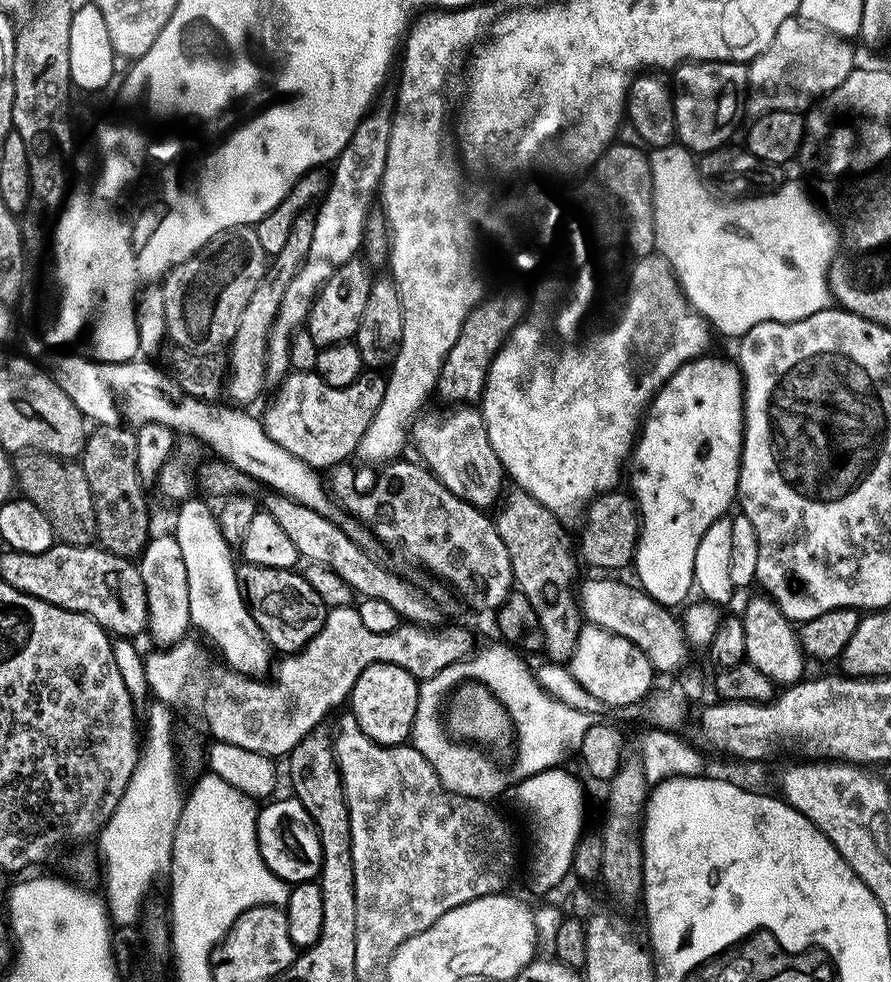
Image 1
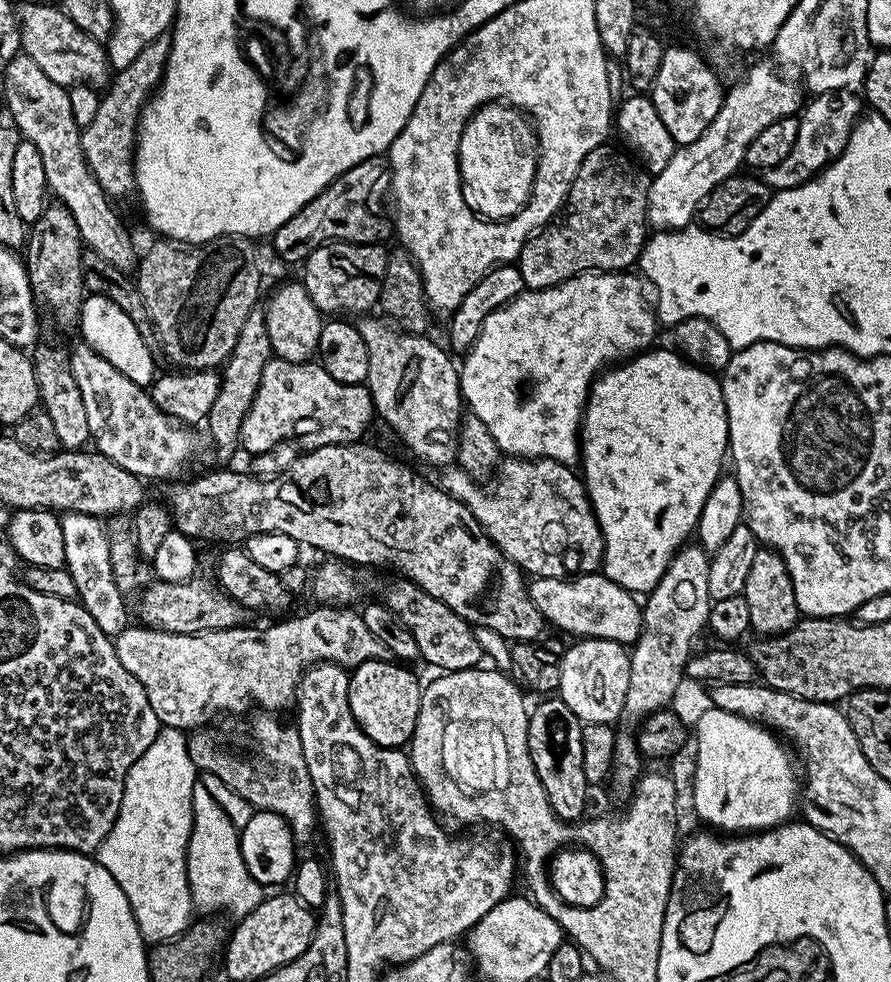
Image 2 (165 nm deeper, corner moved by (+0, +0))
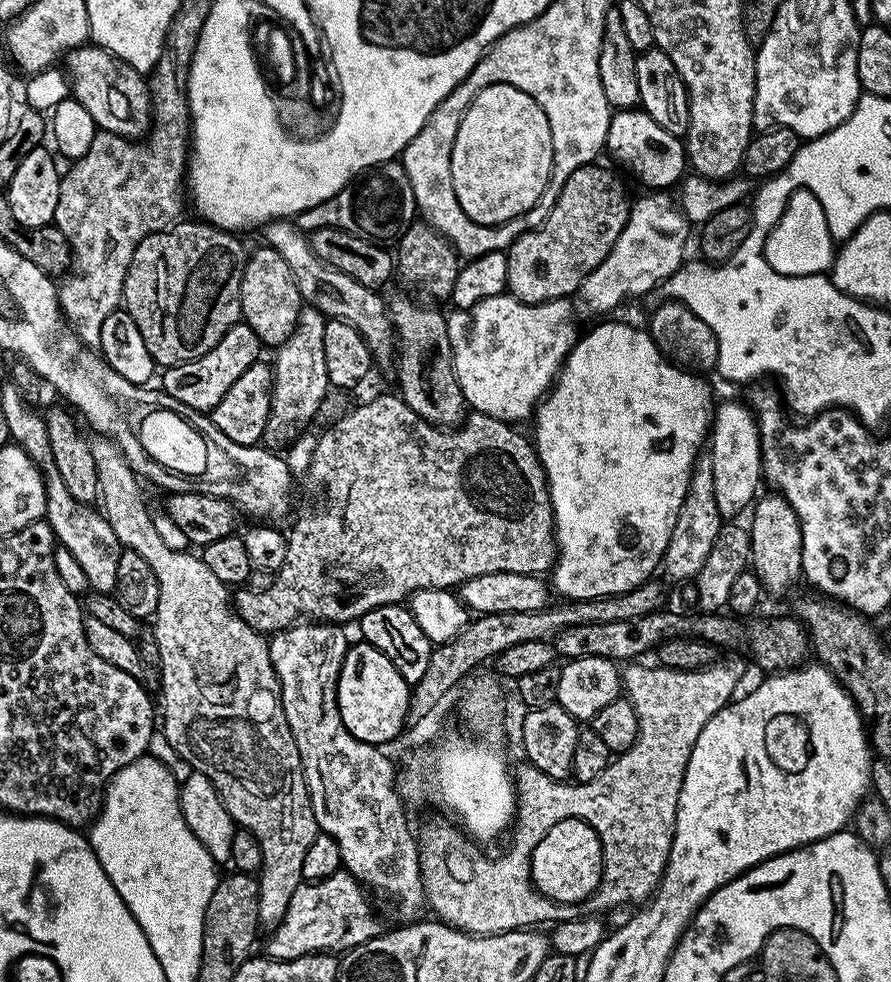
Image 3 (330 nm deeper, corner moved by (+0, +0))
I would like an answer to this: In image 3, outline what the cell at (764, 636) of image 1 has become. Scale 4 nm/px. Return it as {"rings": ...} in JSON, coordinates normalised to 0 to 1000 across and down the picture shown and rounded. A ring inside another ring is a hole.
{"rings":[[[863,500],[863,505],[854,504],[843,514],[844,534],[840,538],[842,548],[843,581],[855,593],[859,604],[875,607],[889,599],[889,594],[900,587],[900,540],[896,532],[896,523],[882,511],[882,507],[874,501]]]}

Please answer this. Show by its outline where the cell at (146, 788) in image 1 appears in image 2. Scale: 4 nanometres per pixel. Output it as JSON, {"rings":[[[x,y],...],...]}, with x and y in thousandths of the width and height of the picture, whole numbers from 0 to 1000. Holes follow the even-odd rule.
{"rings":[[[181,740],[164,768],[146,780],[132,833],[108,865],[107,875],[137,902],[157,954],[167,962],[195,957],[218,937],[209,870],[215,848],[215,814],[222,783],[213,772],[211,749],[201,741]]]}

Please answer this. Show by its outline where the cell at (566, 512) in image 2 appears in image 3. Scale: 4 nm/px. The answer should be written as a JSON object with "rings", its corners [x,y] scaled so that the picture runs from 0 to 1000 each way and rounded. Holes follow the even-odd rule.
{"rings":[[[448,401],[441,403],[422,403],[419,407],[413,407],[410,411],[404,411],[401,415],[395,415],[387,422],[383,428],[377,428],[373,432],[373,436],[368,436],[359,444],[359,449],[355,452],[355,457],[350,460],[350,469],[346,473],[346,493],[350,496],[350,505],[355,510],[350,513],[350,521],[341,521],[328,534],[328,539],[322,539],[321,545],[323,548],[323,555],[321,556],[321,572],[316,572],[313,582],[309,584],[305,588],[305,596],[303,601],[294,601],[293,603],[284,603],[282,599],[274,597],[268,600],[269,603],[264,604],[263,607],[263,621],[277,633],[285,643],[293,646],[309,646],[315,644],[319,640],[325,640],[329,635],[333,634],[338,629],[345,629],[350,633],[367,633],[370,635],[379,635],[383,637],[389,636],[389,631],[395,633],[403,632],[405,627],[410,627],[415,621],[420,621],[424,617],[433,617],[434,615],[448,615],[457,612],[465,603],[469,603],[475,599],[499,599],[511,600],[513,597],[519,596],[521,592],[540,587],[541,585],[554,585],[556,582],[571,582],[572,585],[595,585],[596,587],[606,587],[614,584],[616,579],[624,573],[624,544],[622,541],[622,531],[620,527],[620,508],[617,507],[617,499],[615,498],[615,488],[611,482],[608,470],[604,466],[598,449],[593,448],[584,441],[582,435],[576,434],[560,428],[559,426],[550,426],[550,422],[541,422],[540,420],[526,419],[522,423],[521,431],[508,435],[506,438],[501,436],[489,436],[483,430],[478,430],[474,426],[469,426],[469,422],[465,422],[465,418],[460,418],[460,413],[456,413],[453,404]]]}

